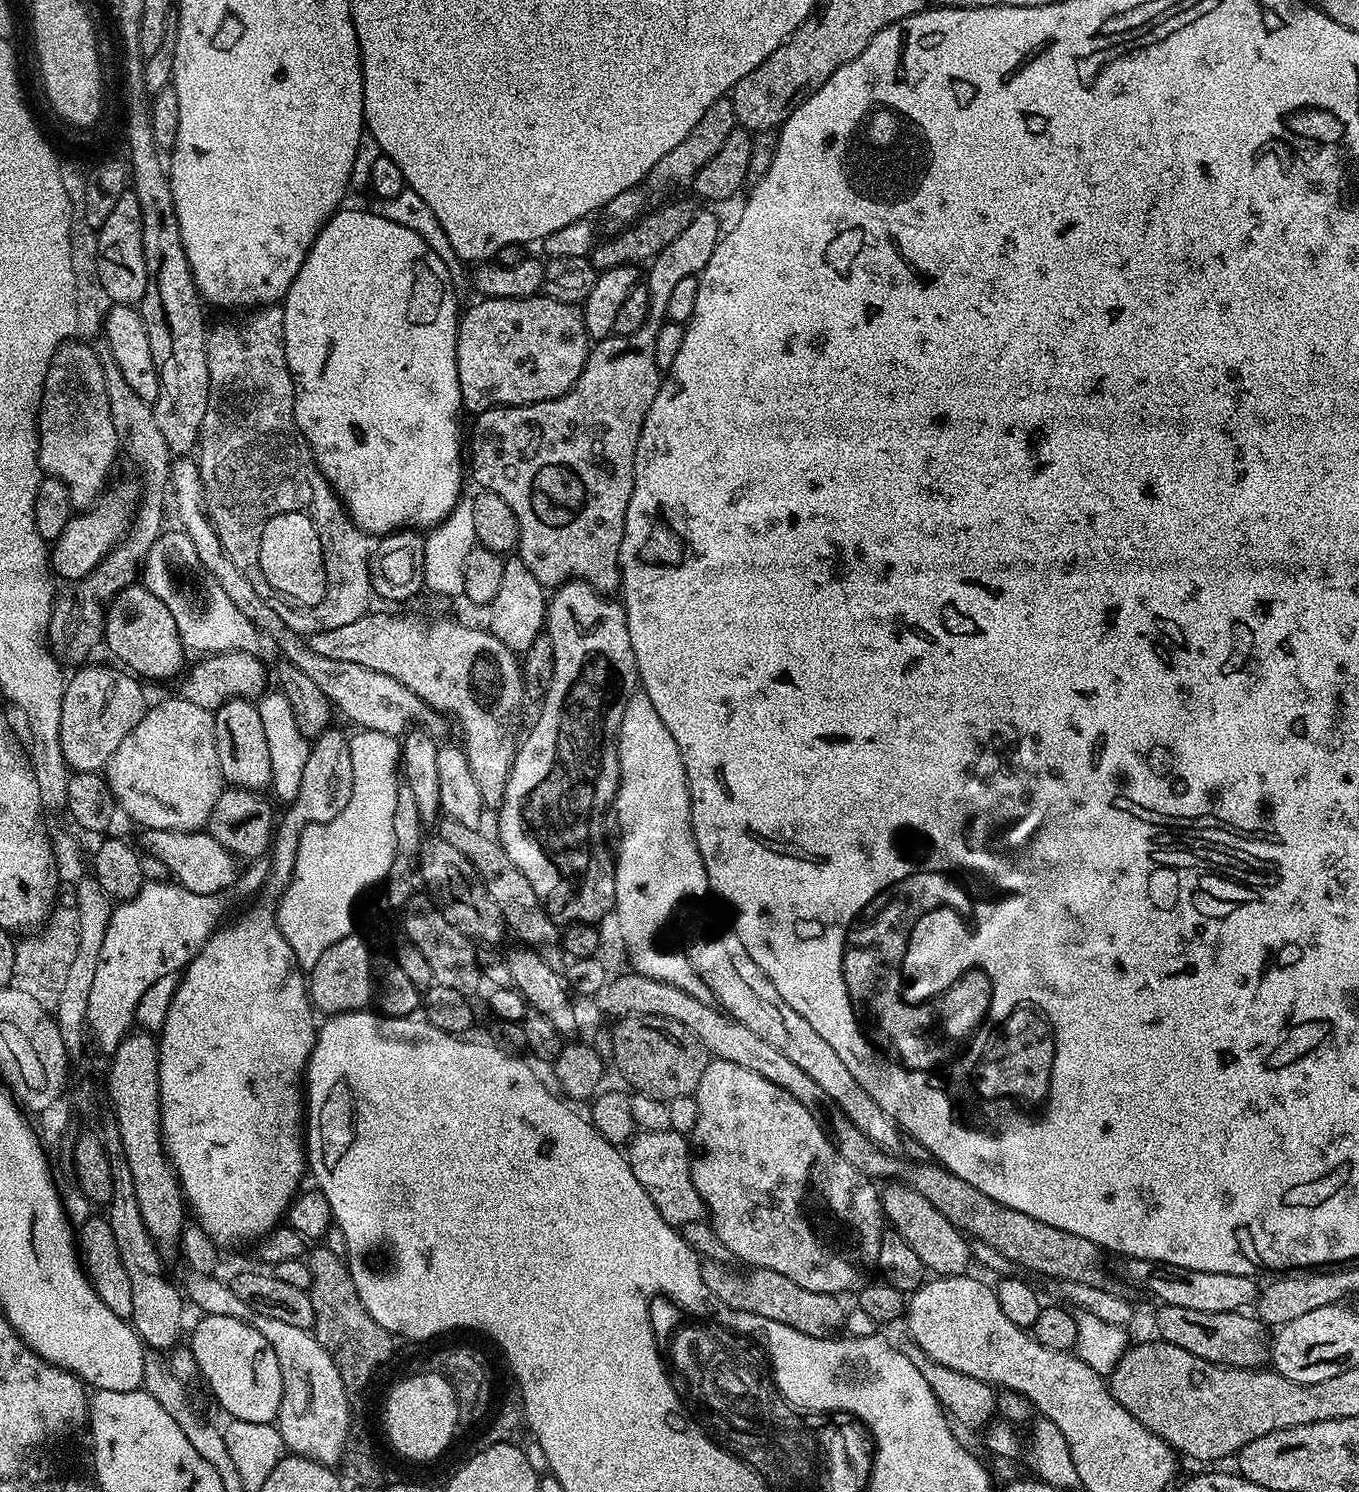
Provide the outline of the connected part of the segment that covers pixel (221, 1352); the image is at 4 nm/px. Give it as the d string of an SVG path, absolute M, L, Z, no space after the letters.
M201 1315L199 1319L192 1332L190 1347L199 1375L208 1383L213 1398L229 1412L227 1415L233 1420L273 1423L279 1414L282 1399L282 1371L270 1342L246 1321L236 1317Z

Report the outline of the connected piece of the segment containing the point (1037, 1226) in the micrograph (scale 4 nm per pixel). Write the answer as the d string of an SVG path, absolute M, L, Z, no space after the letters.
M843 1114L837 1115L832 1128L830 1124L830 1132L842 1158L846 1158L846 1162L850 1162L850 1166L854 1166L863 1176L876 1182L896 1181L907 1184L918 1194L922 1194L922 1198L926 1198L926 1202L930 1202L934 1210L942 1210L942 1214L946 1214L948 1221L955 1228L960 1229L965 1237L986 1242L986 1246L994 1246L994 1250L998 1250L998 1254L1006 1257L1017 1269L1025 1268L1026 1271L1037 1272L1040 1276L1053 1276L1056 1282L1086 1282L1090 1286L1105 1287L1105 1253L1094 1242L1086 1238L1078 1238L1078 1234L1058 1230L1058 1226L1046 1226L1046 1222L1038 1222L1038 1218L1030 1218L1030 1214L1022 1214L1018 1210L1010 1210L1010 1206L1002 1206L1002 1202L994 1202L994 1198L982 1194L982 1190L970 1186L970 1182L962 1182L962 1178L958 1178L939 1163L911 1164L908 1160L899 1160L901 1158L899 1155L886 1153L874 1142L870 1142L870 1138L866 1138L862 1130L858 1130L858 1126L851 1124Z

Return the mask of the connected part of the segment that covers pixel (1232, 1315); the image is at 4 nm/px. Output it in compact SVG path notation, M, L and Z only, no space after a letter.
M1159 1305L1156 1312L1157 1335L1171 1344L1180 1346L1198 1358L1205 1358L1211 1364L1220 1364L1232 1368L1261 1367L1262 1362L1267 1363L1270 1358L1270 1334L1267 1325L1259 1317L1244 1312L1219 1312L1218 1314L1206 1314L1205 1311L1183 1309L1182 1306Z

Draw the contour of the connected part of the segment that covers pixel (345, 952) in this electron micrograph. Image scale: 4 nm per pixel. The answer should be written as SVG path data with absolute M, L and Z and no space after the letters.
M353 934L334 942L334 946L330 946L330 950L325 950L322 958L318 958L318 963L306 976L308 999L317 1013L337 1016L339 1012L358 1012L369 1007L368 999L371 1001L374 996L374 980L372 982L372 956L368 948L369 941L363 935Z

